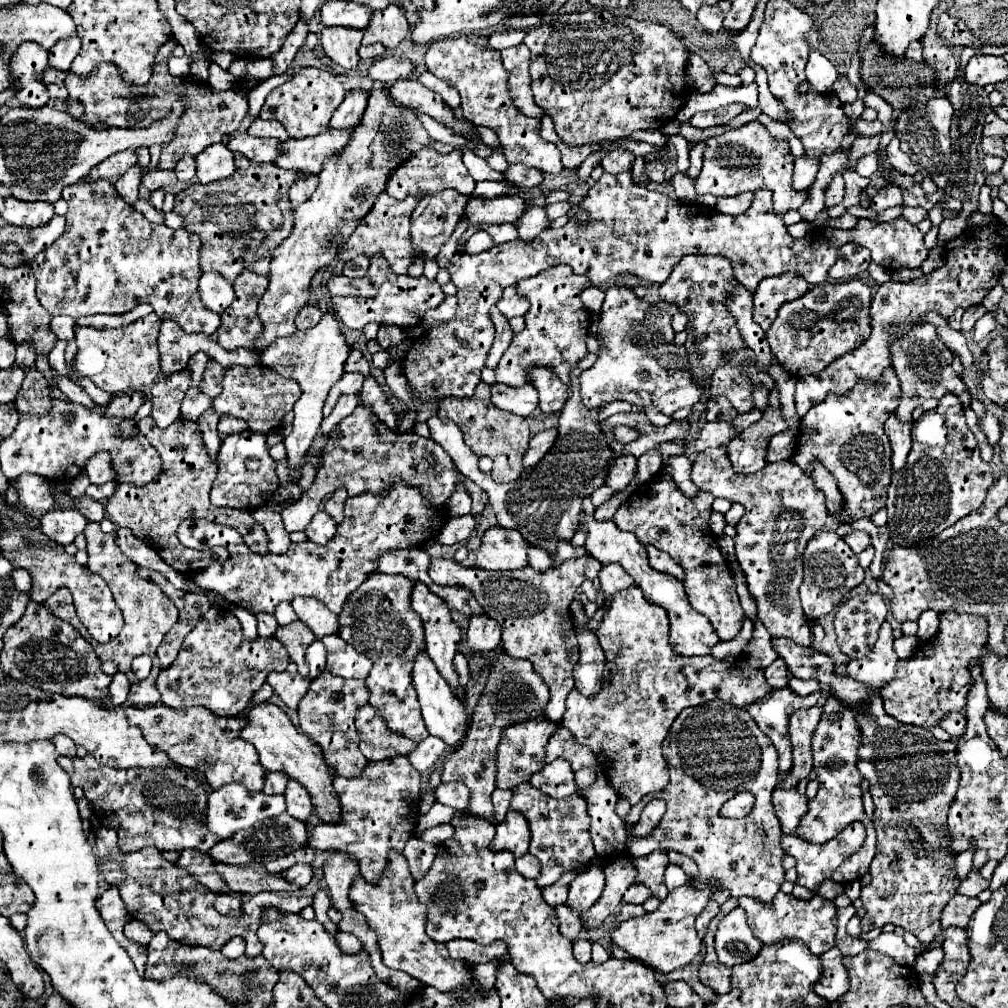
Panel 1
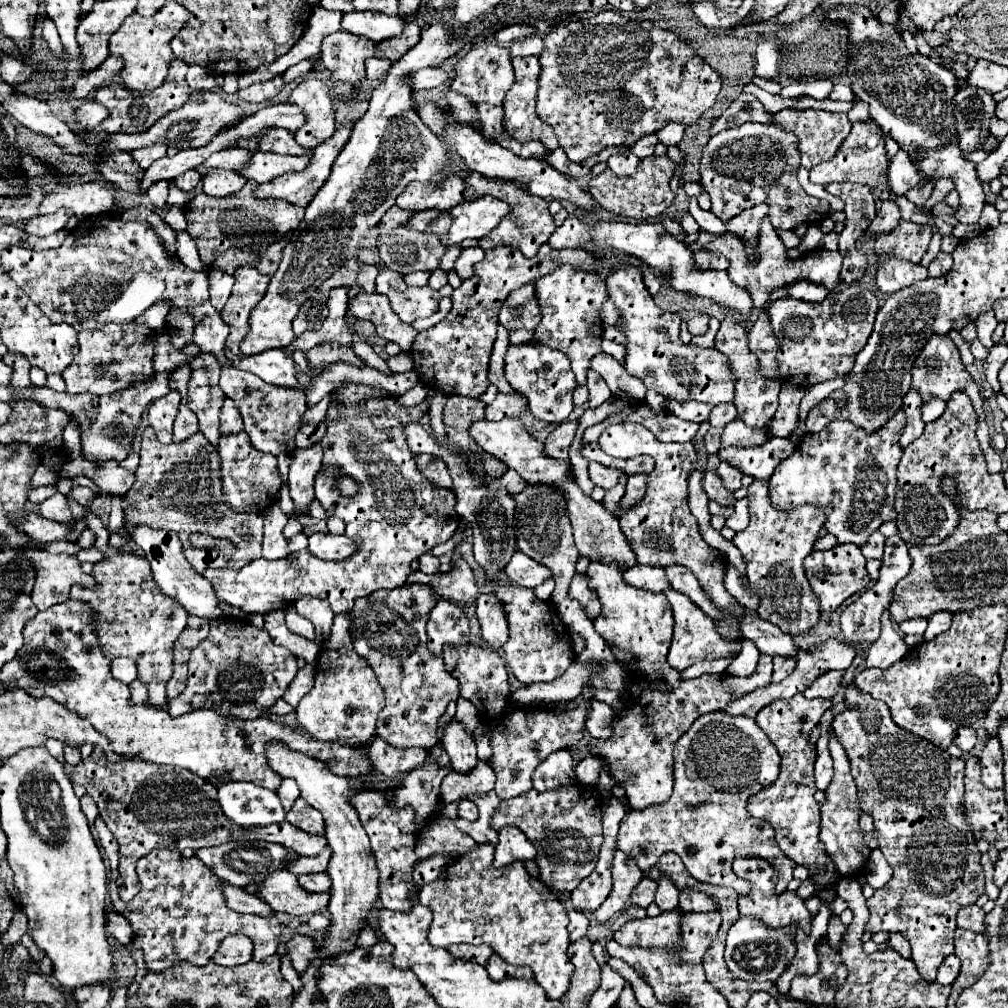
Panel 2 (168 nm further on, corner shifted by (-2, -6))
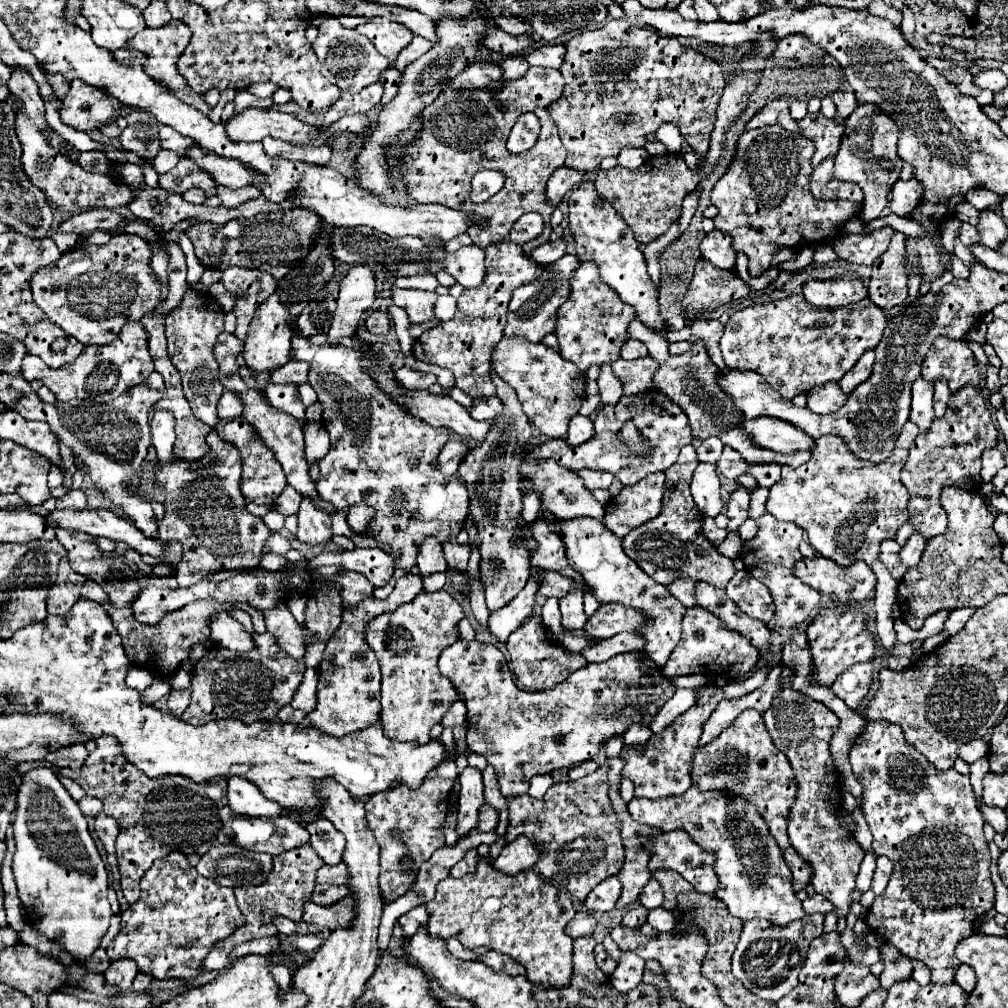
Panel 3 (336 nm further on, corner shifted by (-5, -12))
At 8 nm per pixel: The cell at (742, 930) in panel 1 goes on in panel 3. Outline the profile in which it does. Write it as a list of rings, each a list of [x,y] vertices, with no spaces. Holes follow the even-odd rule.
[[[806,914],[784,928],[768,924],[768,920],[748,920],[732,956],[732,974],[756,996],[778,1002],[798,984],[798,974],[804,964],[804,956],[808,954],[808,946],[822,934],[822,924],[822,914]]]

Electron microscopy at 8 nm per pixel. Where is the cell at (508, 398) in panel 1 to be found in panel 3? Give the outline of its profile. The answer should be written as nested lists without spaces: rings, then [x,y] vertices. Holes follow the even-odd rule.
[[[496,396],[474,398],[472,408],[470,408],[470,416],[474,420],[494,420],[502,410],[504,410],[504,404]]]

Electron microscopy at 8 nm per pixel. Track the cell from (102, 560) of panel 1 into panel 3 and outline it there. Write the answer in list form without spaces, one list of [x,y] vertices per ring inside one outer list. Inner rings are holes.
[[[86,580],[86,584],[82,586],[82,596],[88,598],[88,600],[94,600],[98,604],[102,604],[106,608],[106,612],[110,614],[112,622],[114,622],[114,628],[118,630],[118,634],[122,636],[122,644],[124,644],[124,650],[126,650],[126,656],[132,660],[132,664],[136,666],[144,666],[144,668],[150,668],[150,670],[156,670],[160,672],[158,676],[170,676],[170,672],[174,674],[180,666],[180,662],[184,658],[188,658],[190,650],[194,644],[198,644],[200,640],[206,640],[210,636],[210,628],[208,628],[208,620],[210,616],[214,616],[216,612],[230,612],[234,608],[238,610],[244,610],[252,616],[253,629],[256,633],[262,634],[266,630],[266,624],[264,624],[264,616],[262,612],[256,612],[256,608],[252,608],[250,604],[220,604],[216,600],[196,600],[196,602],[190,602],[186,604],[184,608],[176,610],[176,612],[170,612],[166,614],[160,624],[156,626],[148,626],[148,624],[140,624],[136,622],[134,614],[132,614],[132,606],[126,606],[122,610],[114,608],[110,602],[108,602],[108,596],[106,592],[102,590],[100,584],[96,584],[94,580]]]

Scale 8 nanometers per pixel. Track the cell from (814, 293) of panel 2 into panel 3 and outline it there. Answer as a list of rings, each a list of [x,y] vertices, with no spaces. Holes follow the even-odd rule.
[[[830,278],[830,280],[808,280],[804,284],[804,298],[812,306],[838,308],[868,298],[868,290],[858,278]]]

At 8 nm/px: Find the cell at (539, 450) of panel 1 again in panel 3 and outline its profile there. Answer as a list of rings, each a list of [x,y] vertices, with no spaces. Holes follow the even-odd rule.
[[[576,414],[570,420],[570,428],[568,428],[568,444],[576,446],[576,444],[584,444],[586,440],[590,440],[594,436],[594,424],[590,418]]]

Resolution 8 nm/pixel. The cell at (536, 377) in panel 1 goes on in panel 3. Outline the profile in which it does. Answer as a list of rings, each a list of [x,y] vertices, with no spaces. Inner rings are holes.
[[[504,336],[492,350],[492,368],[504,378],[518,394],[524,414],[530,422],[550,438],[566,438],[568,422],[578,414],[582,400],[586,398],[586,376],[578,374],[576,364],[564,360],[556,350],[520,340],[520,336]]]

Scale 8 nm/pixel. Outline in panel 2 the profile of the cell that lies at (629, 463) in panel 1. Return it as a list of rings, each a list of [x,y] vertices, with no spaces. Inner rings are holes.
[[[589,462],[589,478],[595,486],[601,486],[603,490],[611,490],[621,480],[621,476],[623,476],[621,470],[607,468],[599,462]]]

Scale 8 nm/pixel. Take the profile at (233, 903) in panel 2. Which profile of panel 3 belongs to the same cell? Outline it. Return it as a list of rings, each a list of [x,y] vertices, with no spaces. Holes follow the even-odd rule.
[[[278,916],[278,918],[274,920],[274,924],[276,924],[276,928],[278,928],[280,934],[286,934],[286,936],[296,934],[296,922],[292,922],[292,920],[288,920],[288,918]]]

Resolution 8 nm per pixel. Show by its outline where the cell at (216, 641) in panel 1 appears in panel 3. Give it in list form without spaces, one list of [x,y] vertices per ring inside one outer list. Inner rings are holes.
[[[270,632],[254,634],[256,648],[252,652],[232,652],[222,646],[210,646],[192,674],[192,700],[184,710],[182,720],[188,724],[206,724],[212,720],[234,718],[244,724],[256,720],[272,720],[276,712],[292,702],[302,676],[304,660],[292,660]]]

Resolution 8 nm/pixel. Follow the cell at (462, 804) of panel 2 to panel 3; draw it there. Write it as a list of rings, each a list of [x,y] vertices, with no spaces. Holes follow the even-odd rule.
[[[484,804],[480,808],[480,824],[478,824],[478,830],[480,832],[492,832],[492,830],[496,830],[496,826],[498,826],[496,810],[490,808],[488,804]]]

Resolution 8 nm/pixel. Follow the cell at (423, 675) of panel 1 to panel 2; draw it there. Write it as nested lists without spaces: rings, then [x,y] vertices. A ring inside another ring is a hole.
[[[451,718],[443,726],[443,738],[441,746],[451,758],[451,768],[457,772],[469,772],[477,764],[477,750],[475,750],[475,738],[469,734],[463,726],[463,722]]]

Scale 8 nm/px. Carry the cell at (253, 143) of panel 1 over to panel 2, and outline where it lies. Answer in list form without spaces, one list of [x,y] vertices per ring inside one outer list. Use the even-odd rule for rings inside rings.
[[[231,148],[231,150],[219,150],[215,154],[209,156],[207,162],[203,162],[197,172],[207,174],[209,168],[225,168],[225,170],[241,170],[241,166],[245,166],[245,162],[249,162],[249,158],[253,156],[251,150],[247,148]]]

